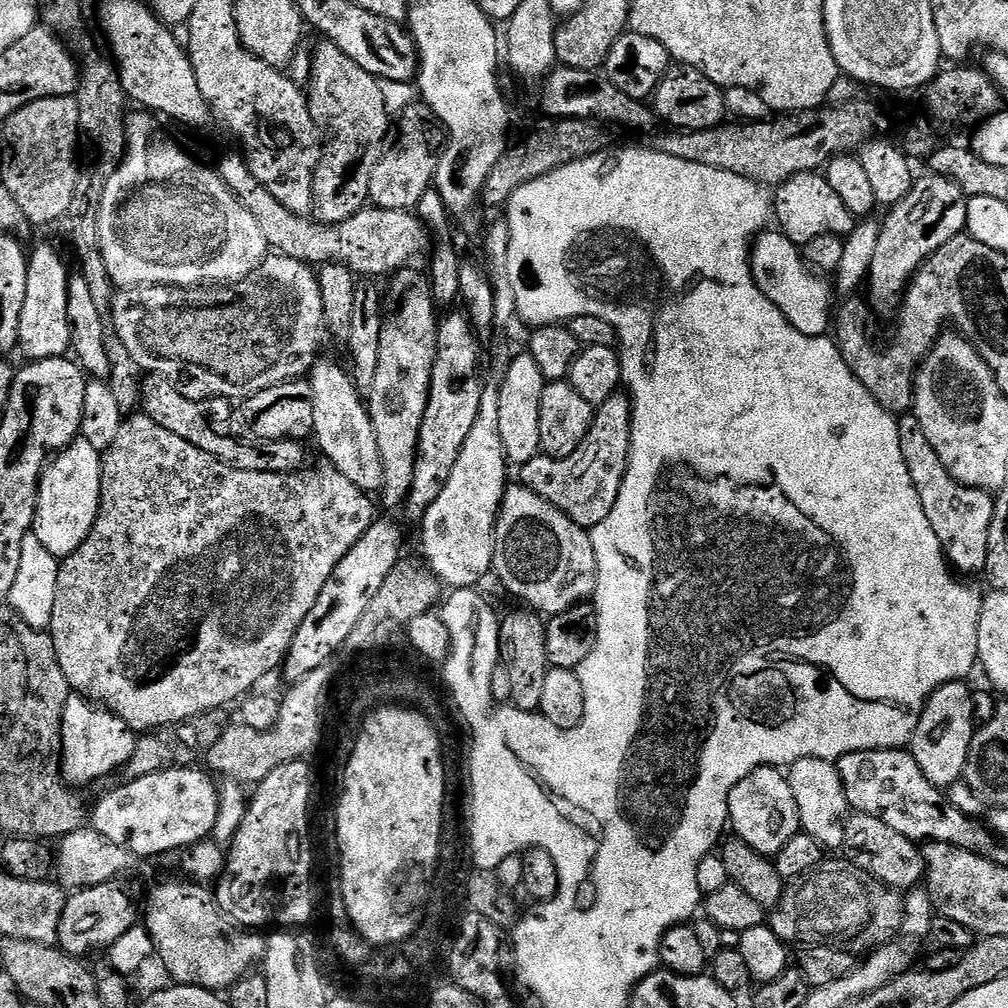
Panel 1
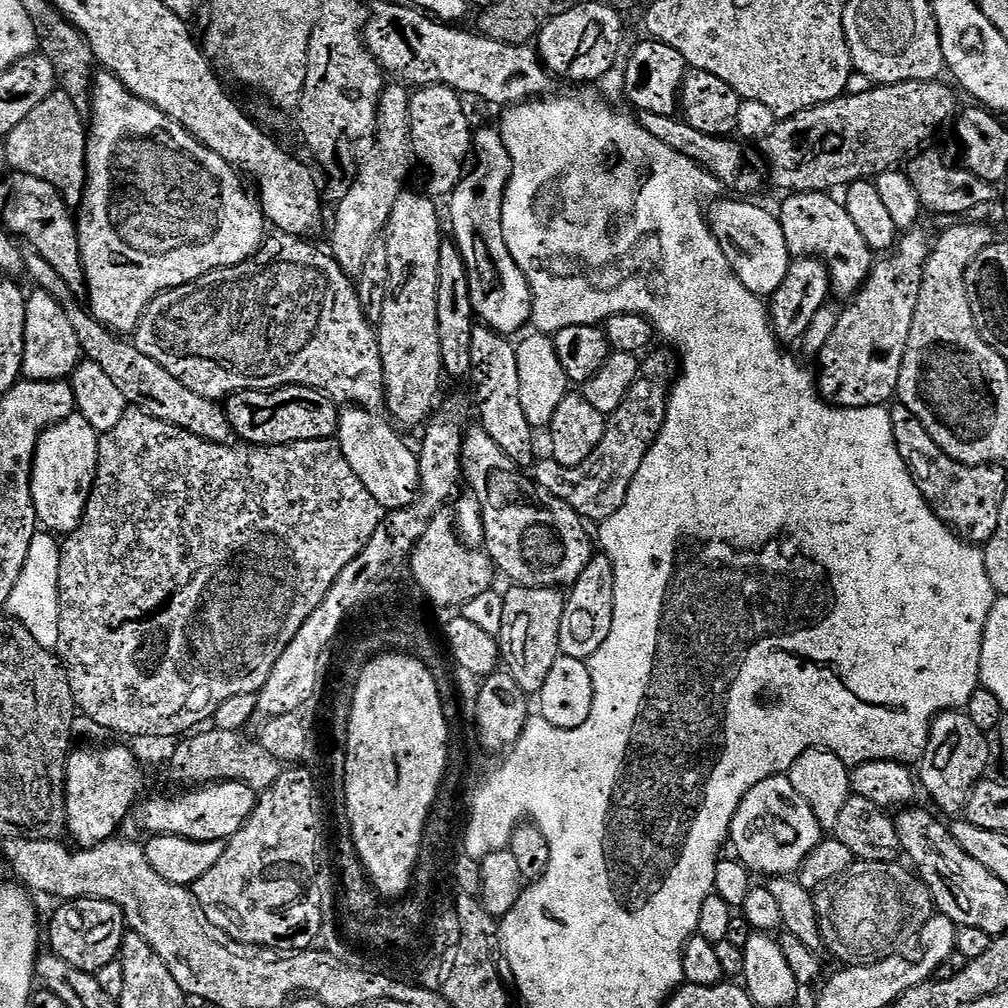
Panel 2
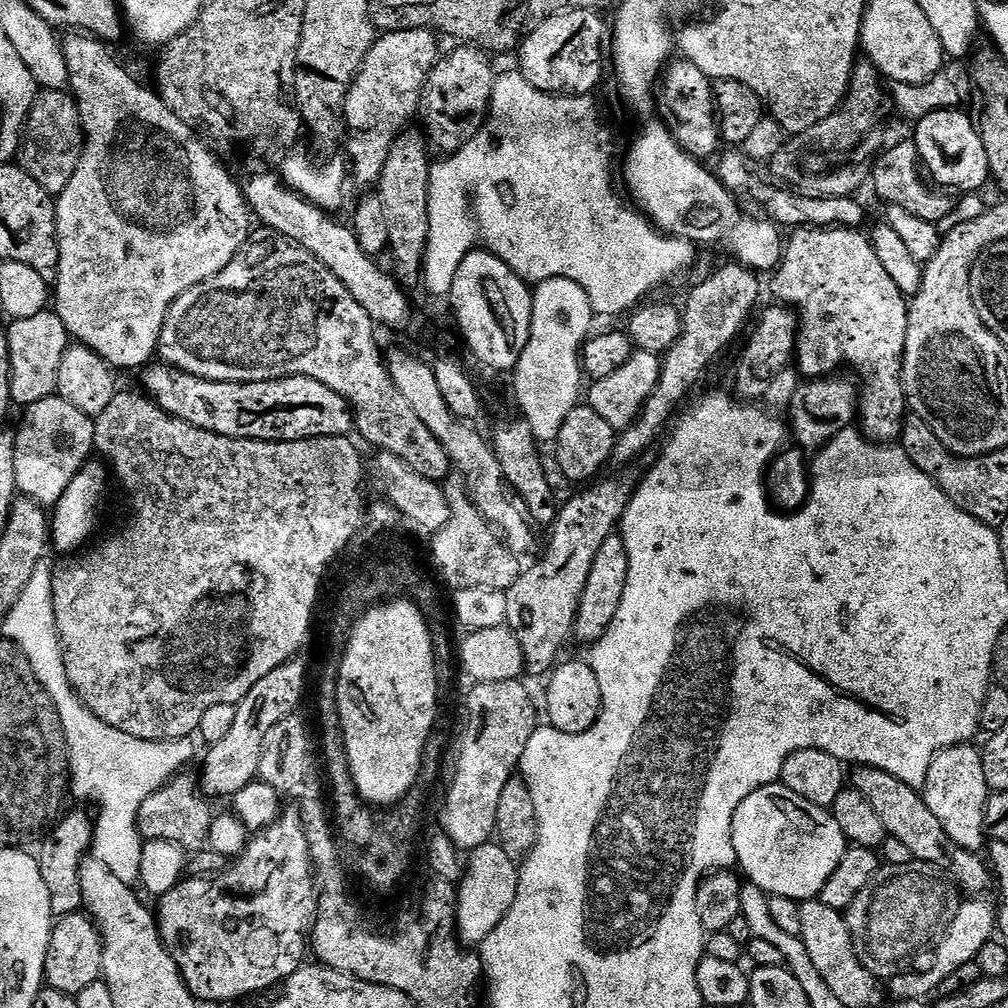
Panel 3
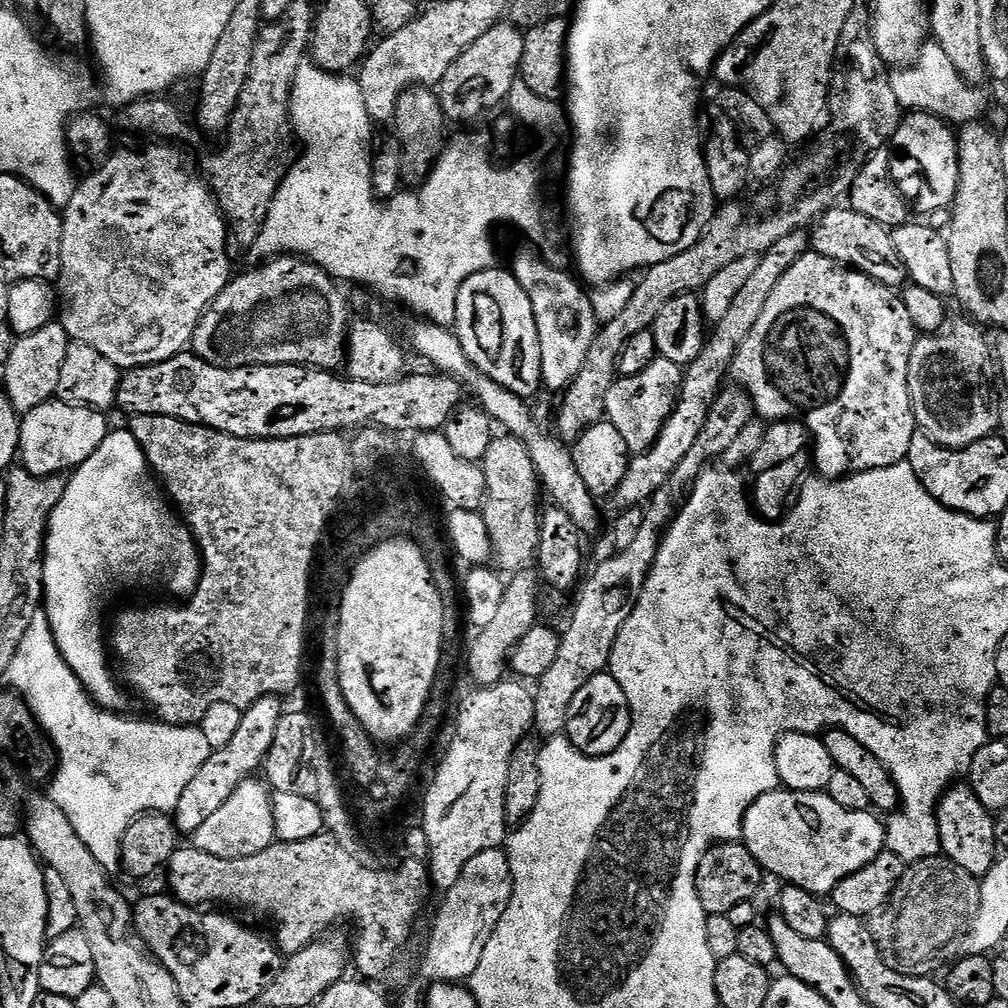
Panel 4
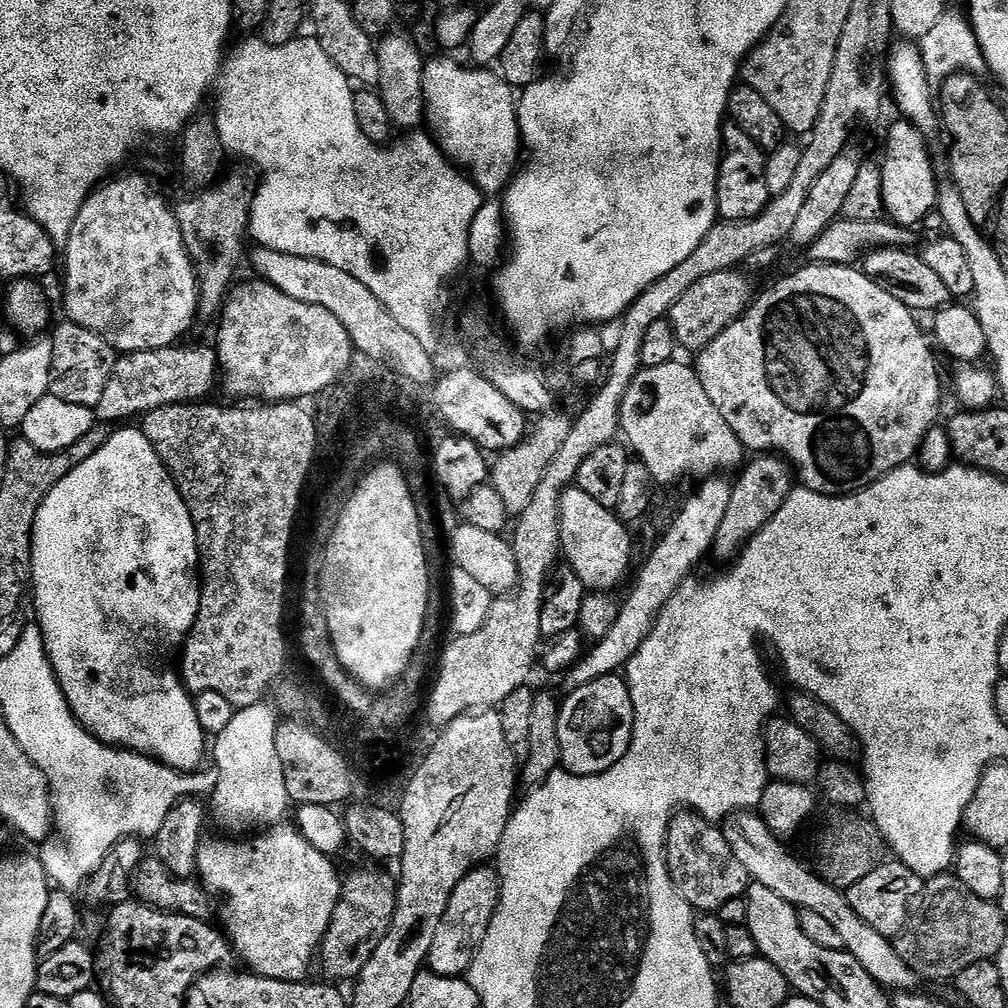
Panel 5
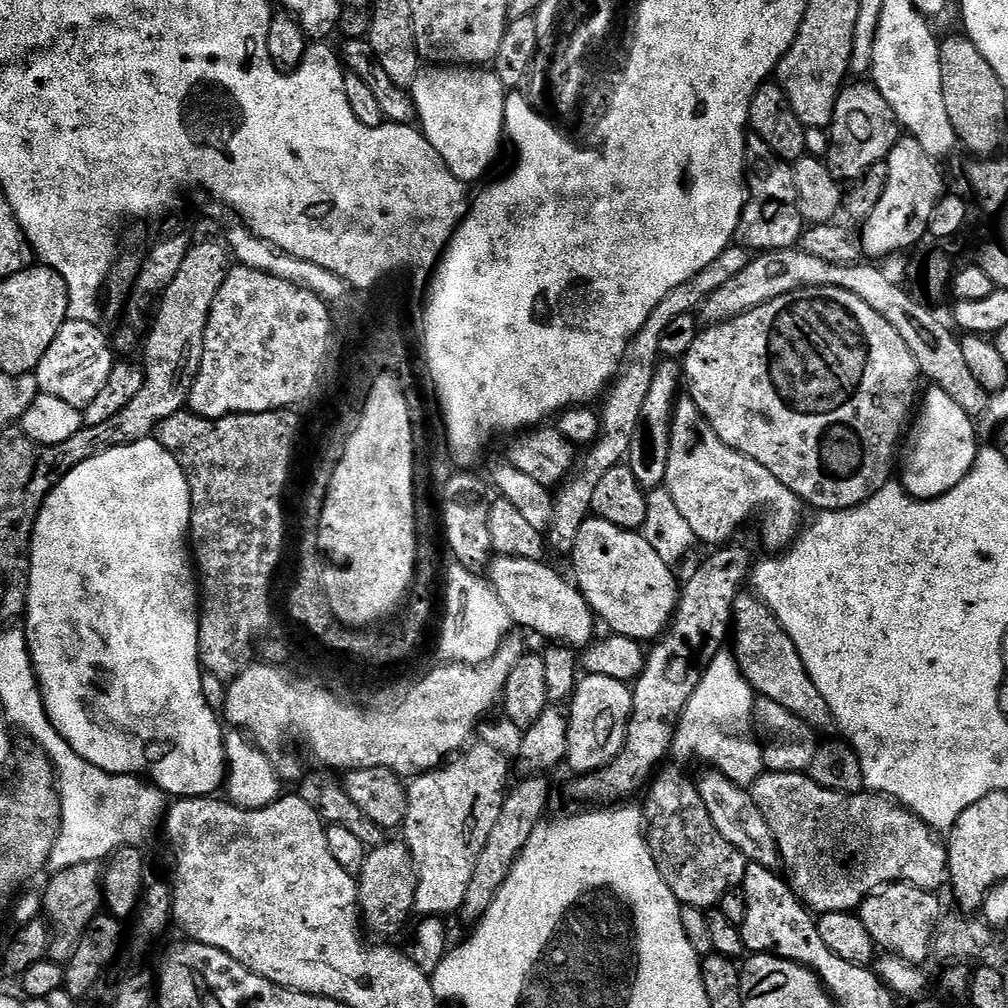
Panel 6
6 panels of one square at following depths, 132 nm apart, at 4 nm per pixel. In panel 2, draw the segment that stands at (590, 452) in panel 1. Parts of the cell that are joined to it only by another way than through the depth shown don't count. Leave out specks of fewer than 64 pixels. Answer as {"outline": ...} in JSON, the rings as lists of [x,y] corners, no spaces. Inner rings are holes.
{"outline":[[[664,346],[651,352],[647,353],[647,359],[643,359],[641,378],[636,380],[618,408],[605,419],[602,440],[585,462],[570,468],[563,467],[554,459],[545,458],[540,462],[538,460],[533,467],[532,478],[537,487],[566,502],[585,521],[599,522],[621,509],[634,475],[664,425],[668,412],[668,393],[678,376],[678,360]]]}

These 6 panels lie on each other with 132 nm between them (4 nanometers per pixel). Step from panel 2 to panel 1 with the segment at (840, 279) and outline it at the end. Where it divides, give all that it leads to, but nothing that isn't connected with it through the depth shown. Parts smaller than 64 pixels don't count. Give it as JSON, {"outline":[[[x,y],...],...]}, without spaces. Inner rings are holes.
{"outline":[[[803,172],[775,189],[774,199],[770,204],[777,220],[779,231],[784,233],[790,242],[803,246],[814,242],[814,238],[822,238],[822,234],[834,234],[845,238],[851,234],[854,227],[854,217],[846,208],[842,198],[834,192],[833,187],[824,174],[820,172]]]}

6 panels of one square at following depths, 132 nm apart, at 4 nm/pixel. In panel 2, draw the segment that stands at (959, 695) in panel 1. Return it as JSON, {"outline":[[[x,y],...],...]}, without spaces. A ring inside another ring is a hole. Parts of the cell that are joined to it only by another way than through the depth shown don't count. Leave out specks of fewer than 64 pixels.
{"outline":[[[949,710],[933,720],[928,741],[918,761],[918,784],[923,791],[924,788],[928,791],[929,798],[945,812],[945,817],[952,818],[963,813],[974,786],[985,779],[988,740],[989,737],[970,722],[967,711]]]}

